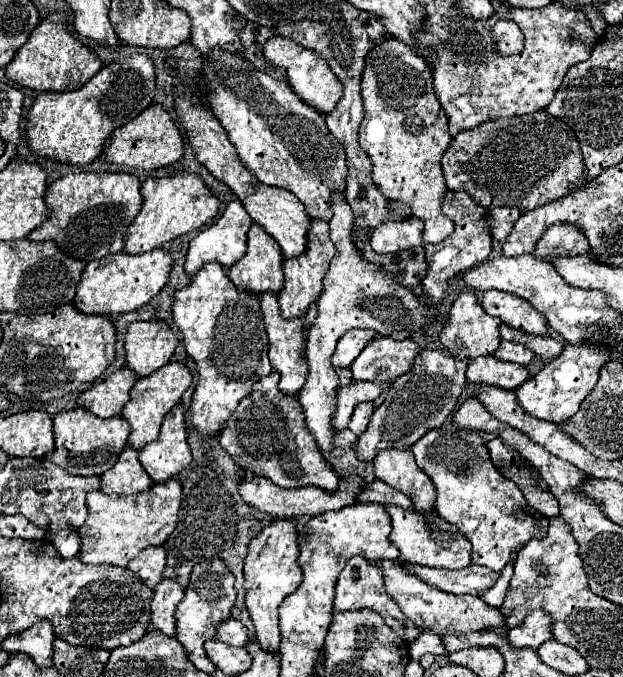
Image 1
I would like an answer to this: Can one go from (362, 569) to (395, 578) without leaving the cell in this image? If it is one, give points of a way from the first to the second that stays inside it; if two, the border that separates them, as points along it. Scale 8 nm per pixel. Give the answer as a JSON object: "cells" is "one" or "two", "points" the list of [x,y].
{"cells":"two","points":[[373,562],[383,570],[386,592],[396,601],[400,610],[408,618],[411,618],[416,623],[416,626],[427,628],[428,632]]}

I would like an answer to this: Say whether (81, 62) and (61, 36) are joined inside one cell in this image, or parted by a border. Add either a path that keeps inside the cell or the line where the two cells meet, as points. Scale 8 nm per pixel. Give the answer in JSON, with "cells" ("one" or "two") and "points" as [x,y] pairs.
{"cells":"one","points":[[74,47]]}

